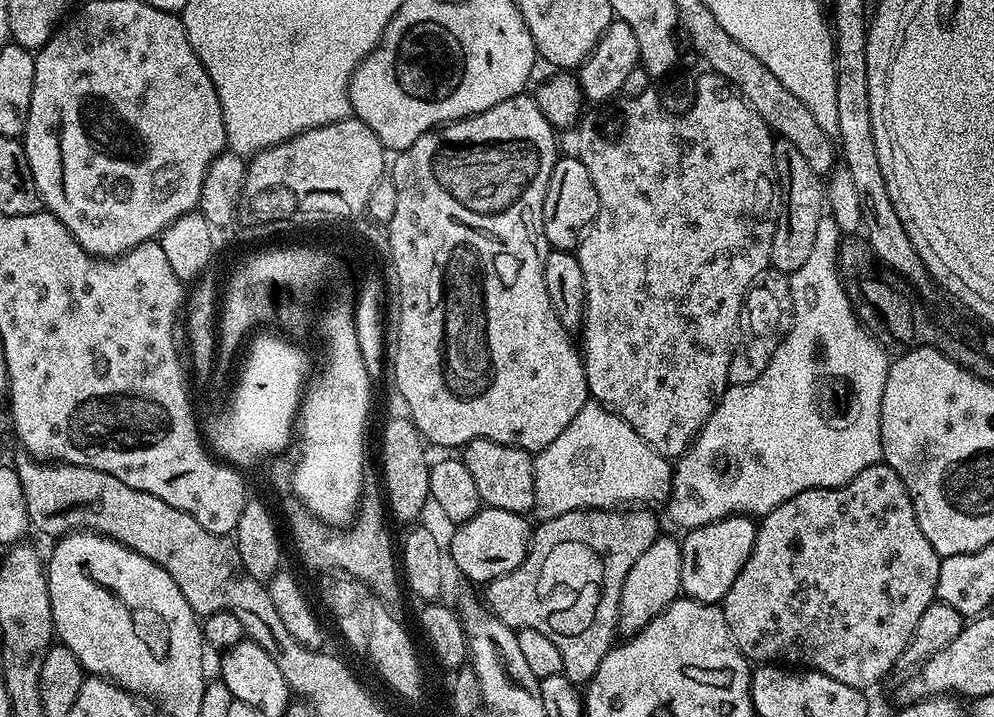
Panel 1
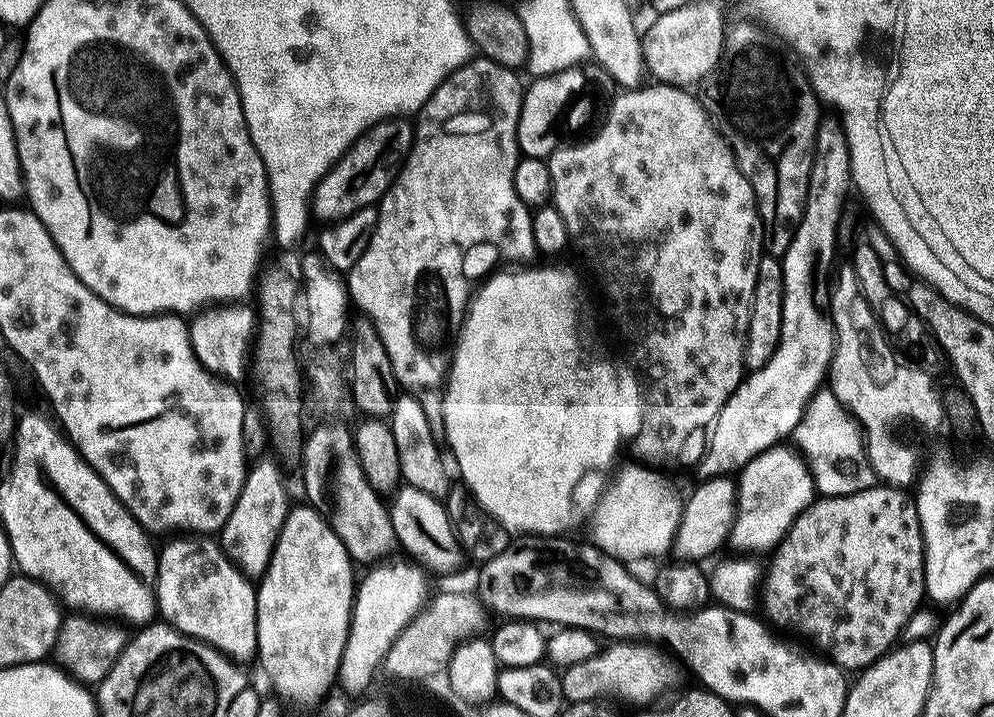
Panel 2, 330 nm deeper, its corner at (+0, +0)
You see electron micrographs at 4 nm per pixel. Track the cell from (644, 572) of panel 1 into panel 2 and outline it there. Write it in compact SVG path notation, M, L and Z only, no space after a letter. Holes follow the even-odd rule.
M731 475L713 476L700 485L683 501L680 525L677 526L675 540L672 541L671 555L680 562L704 562L723 544L729 543L732 524L736 520L736 497L738 484Z

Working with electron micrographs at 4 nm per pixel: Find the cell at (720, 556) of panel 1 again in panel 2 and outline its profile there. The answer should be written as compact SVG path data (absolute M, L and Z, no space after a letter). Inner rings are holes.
M788 446L767 448L738 473L736 520L732 524L731 547L764 552L775 549L790 526L812 505L817 495L812 472L799 451Z

